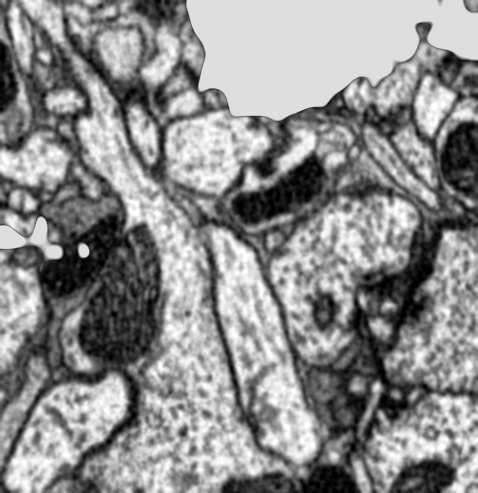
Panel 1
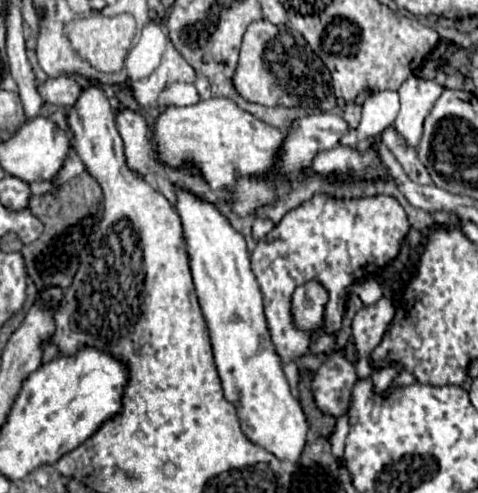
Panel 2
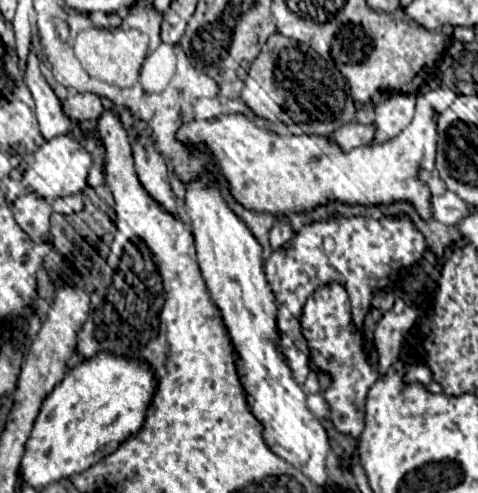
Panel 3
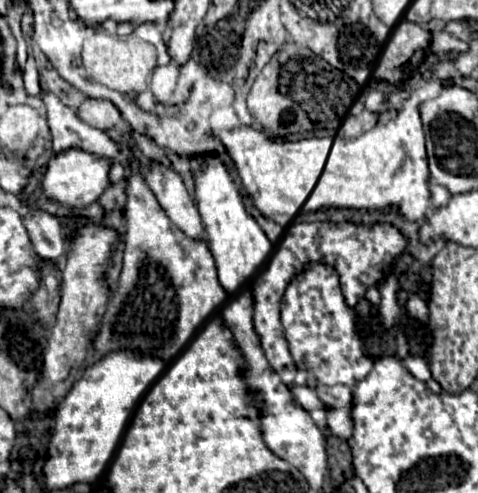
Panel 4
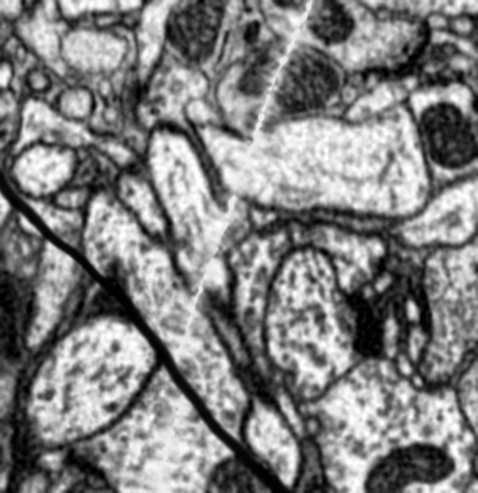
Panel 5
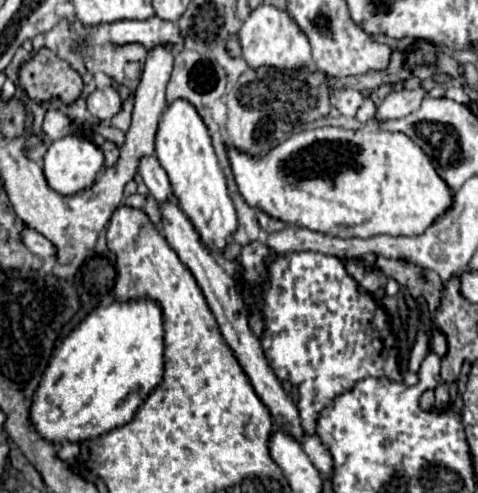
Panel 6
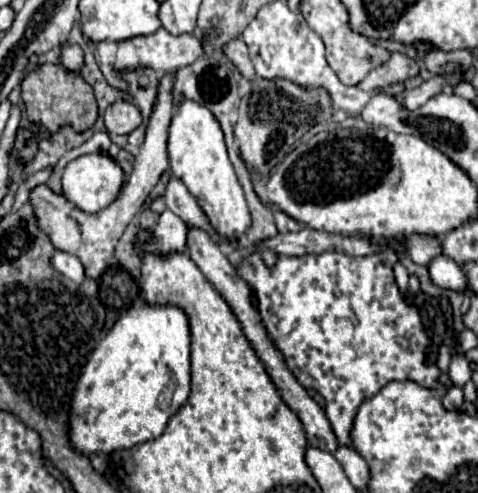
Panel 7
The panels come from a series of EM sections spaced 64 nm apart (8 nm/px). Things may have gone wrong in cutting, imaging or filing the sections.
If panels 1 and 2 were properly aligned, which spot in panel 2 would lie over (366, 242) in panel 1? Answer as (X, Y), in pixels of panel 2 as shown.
(350, 233)

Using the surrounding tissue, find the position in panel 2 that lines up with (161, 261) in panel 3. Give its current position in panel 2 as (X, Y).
(145, 249)

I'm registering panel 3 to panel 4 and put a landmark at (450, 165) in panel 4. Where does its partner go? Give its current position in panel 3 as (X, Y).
(461, 172)

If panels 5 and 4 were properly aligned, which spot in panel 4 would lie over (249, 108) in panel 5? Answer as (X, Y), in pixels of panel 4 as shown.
(275, 116)

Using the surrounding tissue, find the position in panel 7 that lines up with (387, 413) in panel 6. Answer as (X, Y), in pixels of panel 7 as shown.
(413, 411)

